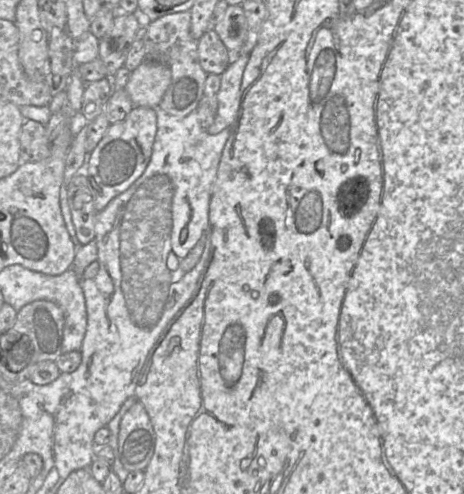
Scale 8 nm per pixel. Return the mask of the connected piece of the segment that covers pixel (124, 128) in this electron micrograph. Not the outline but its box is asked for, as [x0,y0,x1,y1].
[84,107,156,212]

